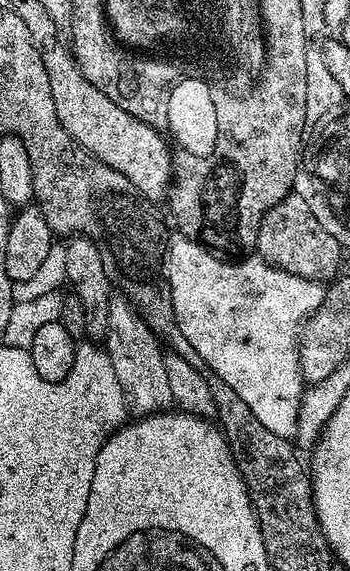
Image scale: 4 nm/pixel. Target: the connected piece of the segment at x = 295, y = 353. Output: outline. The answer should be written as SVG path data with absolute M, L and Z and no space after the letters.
M180 234L168 237L163 276L175 310L175 322L183 338L191 342L197 360L214 377L217 375L221 379L220 383L238 396L247 410L267 430L271 430L271 434L296 437L299 402L303 391L299 366L300 338L305 323L325 300L326 285L319 280L287 274L260 258L241 258L238 264L228 264L220 258L225 259L191 238Z

